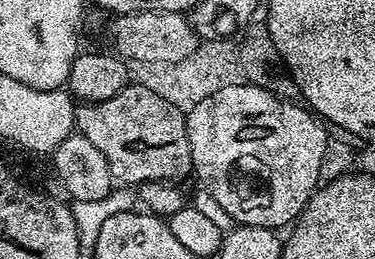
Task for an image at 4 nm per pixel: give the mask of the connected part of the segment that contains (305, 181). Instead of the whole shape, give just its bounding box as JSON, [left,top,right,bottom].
[186,88,324,230]

